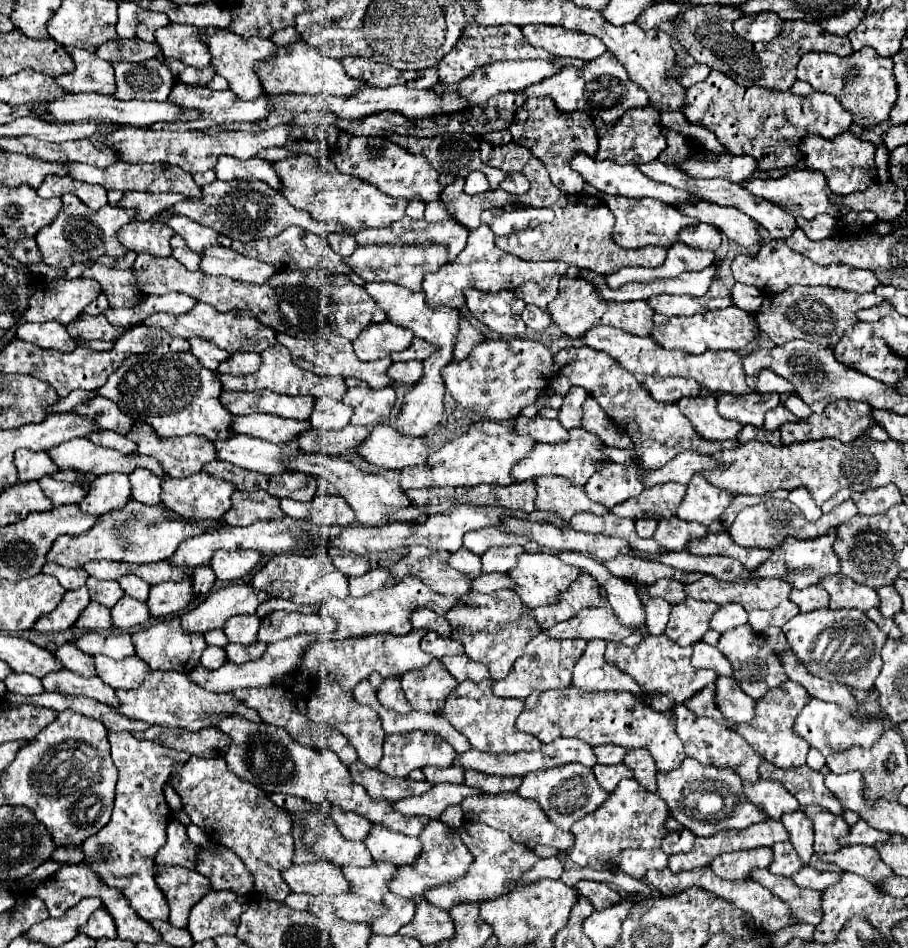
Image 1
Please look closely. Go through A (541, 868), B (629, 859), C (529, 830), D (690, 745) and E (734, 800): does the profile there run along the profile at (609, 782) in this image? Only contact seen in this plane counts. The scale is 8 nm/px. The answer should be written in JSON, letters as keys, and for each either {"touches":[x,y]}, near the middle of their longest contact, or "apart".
{"A":"apart","B":"apart","C":"apart","D":"apart","E":"apart"}

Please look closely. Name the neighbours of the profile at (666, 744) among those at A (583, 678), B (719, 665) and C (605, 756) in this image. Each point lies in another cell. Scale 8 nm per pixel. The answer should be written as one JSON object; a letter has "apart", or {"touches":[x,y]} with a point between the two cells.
{"A":{"touches":[610,690]},"B":"apart","C":{"touches":[612,743]}}

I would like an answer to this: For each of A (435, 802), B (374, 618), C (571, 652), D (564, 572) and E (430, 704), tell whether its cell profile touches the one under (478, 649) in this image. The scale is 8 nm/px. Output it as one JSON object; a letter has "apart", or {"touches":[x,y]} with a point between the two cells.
{"A":"apart","B":{"touches":[451,607]},"C":{"touches":[518,657]},"D":{"touches":[522,600]},"E":"apart"}

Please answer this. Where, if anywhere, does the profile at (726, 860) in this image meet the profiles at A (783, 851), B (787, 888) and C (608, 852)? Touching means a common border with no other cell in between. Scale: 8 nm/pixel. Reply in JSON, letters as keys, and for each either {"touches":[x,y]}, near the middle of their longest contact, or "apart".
{"A":{"touches":[773,857]},"B":{"touches":[757,868]},"C":"apart"}

